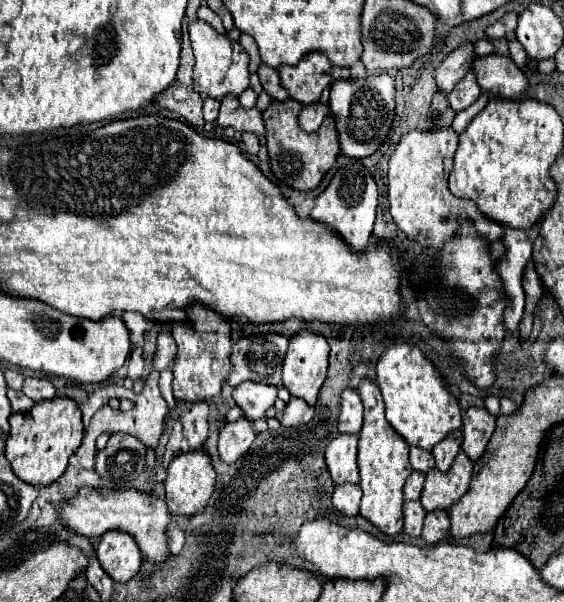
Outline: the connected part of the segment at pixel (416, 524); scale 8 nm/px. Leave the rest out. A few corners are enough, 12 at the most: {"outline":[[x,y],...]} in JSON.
{"outline":[[407,501],[405,529],[419,537],[427,511],[419,501]]}

